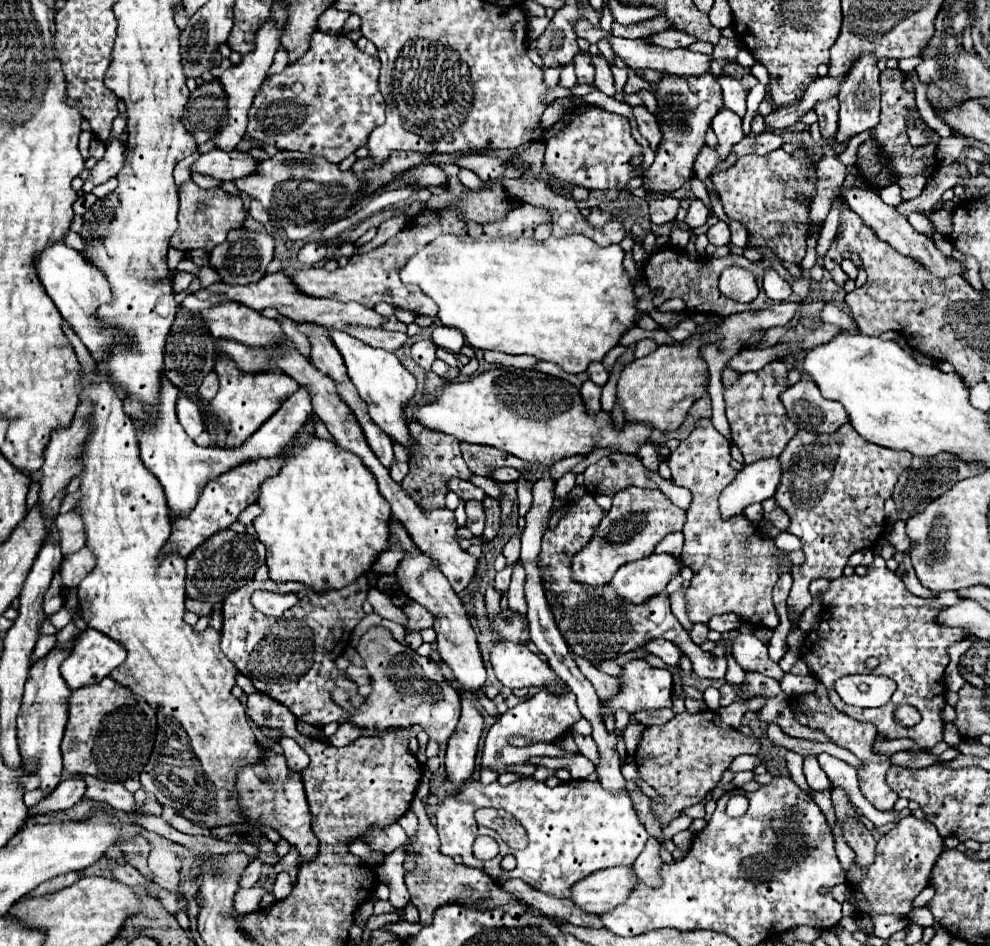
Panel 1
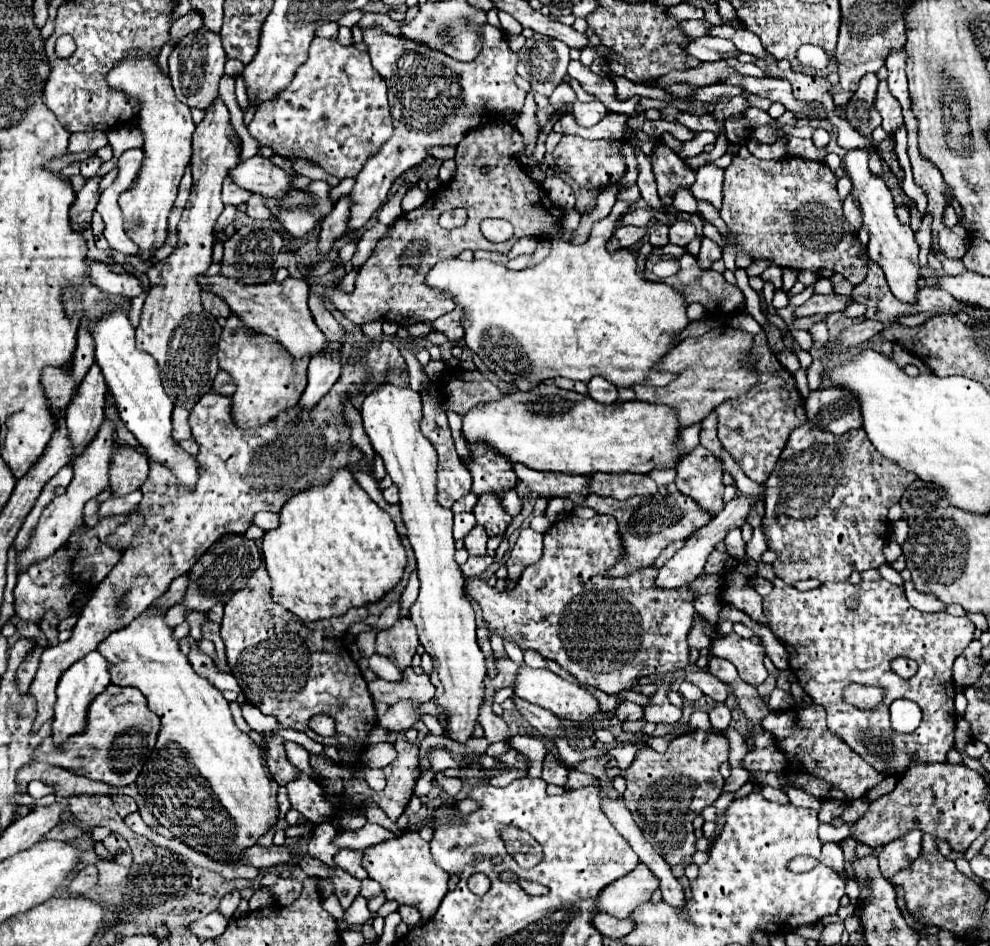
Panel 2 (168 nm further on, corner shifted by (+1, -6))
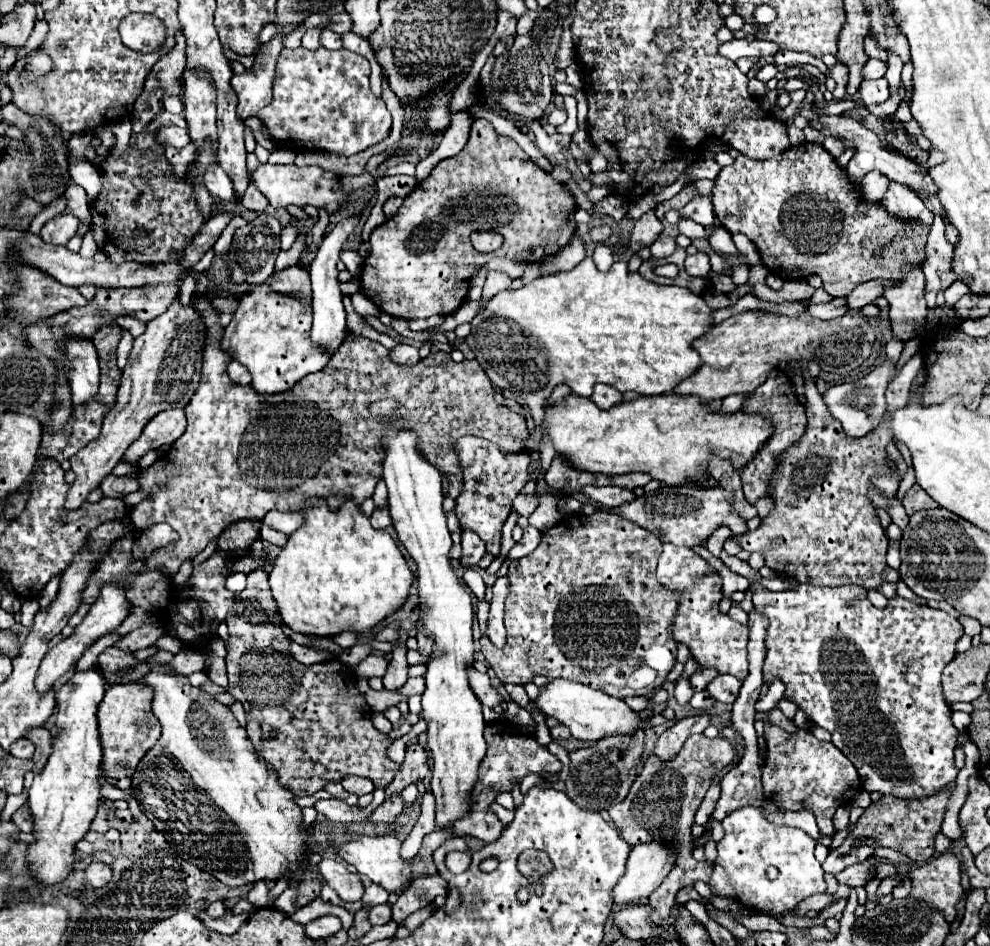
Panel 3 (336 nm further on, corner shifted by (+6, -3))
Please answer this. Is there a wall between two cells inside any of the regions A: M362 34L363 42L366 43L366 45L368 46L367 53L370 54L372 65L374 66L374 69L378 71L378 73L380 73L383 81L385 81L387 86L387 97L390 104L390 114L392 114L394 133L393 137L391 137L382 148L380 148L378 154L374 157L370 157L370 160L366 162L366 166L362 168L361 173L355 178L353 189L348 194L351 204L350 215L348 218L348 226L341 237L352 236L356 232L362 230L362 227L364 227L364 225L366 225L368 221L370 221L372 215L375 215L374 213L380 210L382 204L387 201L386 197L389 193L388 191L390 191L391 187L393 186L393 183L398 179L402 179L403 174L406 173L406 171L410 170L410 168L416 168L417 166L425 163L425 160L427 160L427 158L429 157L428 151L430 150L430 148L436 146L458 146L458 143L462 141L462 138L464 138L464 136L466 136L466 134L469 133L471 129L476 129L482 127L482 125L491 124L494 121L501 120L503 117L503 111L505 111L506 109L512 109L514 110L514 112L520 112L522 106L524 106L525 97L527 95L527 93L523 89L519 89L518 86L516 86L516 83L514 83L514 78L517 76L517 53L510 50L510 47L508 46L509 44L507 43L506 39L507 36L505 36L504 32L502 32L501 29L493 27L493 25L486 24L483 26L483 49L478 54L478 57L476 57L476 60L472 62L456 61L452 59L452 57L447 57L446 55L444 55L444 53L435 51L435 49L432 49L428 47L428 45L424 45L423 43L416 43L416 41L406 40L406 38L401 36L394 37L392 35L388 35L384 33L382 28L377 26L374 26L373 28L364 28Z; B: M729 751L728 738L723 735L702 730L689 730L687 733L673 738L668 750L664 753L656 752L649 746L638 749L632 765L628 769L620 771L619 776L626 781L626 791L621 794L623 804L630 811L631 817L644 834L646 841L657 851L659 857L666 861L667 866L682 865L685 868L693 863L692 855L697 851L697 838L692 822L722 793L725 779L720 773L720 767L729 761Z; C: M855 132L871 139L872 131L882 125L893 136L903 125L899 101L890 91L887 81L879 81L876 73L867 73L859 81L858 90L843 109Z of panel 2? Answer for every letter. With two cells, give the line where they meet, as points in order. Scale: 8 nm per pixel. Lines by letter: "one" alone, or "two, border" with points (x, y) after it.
A: one
B: one
C: two, border (879, 81), (873, 96), (873, 106), (880, 116), (881, 124)

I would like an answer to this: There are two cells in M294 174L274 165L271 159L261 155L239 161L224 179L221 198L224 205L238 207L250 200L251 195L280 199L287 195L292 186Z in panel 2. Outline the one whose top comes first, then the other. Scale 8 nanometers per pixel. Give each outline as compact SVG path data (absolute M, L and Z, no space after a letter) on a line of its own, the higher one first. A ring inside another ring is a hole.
M261 155L239 161L230 171L229 177L242 189L262 197L280 199L287 195L292 186L294 174L274 165L271 159Z
M227 176L226 179L224 179L221 190L221 198L224 205L238 207L241 203L250 200L251 195L253 194L250 191L244 190L242 187L239 187L239 185L236 185L232 177Z

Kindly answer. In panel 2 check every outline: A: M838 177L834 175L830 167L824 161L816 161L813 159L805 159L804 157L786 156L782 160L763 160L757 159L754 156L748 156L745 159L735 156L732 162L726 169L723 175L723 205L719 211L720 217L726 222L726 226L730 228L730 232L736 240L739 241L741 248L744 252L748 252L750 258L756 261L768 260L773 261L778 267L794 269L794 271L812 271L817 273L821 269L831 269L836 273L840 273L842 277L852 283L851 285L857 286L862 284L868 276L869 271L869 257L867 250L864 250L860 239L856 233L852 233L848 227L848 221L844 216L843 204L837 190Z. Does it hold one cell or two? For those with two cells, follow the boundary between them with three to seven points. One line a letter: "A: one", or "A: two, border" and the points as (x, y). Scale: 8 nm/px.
A: one

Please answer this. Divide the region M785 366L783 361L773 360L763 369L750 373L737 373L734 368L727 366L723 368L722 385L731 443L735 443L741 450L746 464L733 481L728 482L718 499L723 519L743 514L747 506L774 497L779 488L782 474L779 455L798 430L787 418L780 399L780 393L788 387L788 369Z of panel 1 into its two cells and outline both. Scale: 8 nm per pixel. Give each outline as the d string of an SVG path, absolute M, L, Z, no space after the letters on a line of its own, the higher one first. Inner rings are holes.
M773 360L763 369L750 373L737 373L727 366L723 368L722 385L731 443L741 450L746 465L766 457L779 458L787 443L797 434L798 428L787 418L780 399L780 393L788 387L785 366L783 361Z
M766 457L745 465L733 481L728 482L718 499L723 519L743 514L747 506L774 497L781 474L778 457Z

